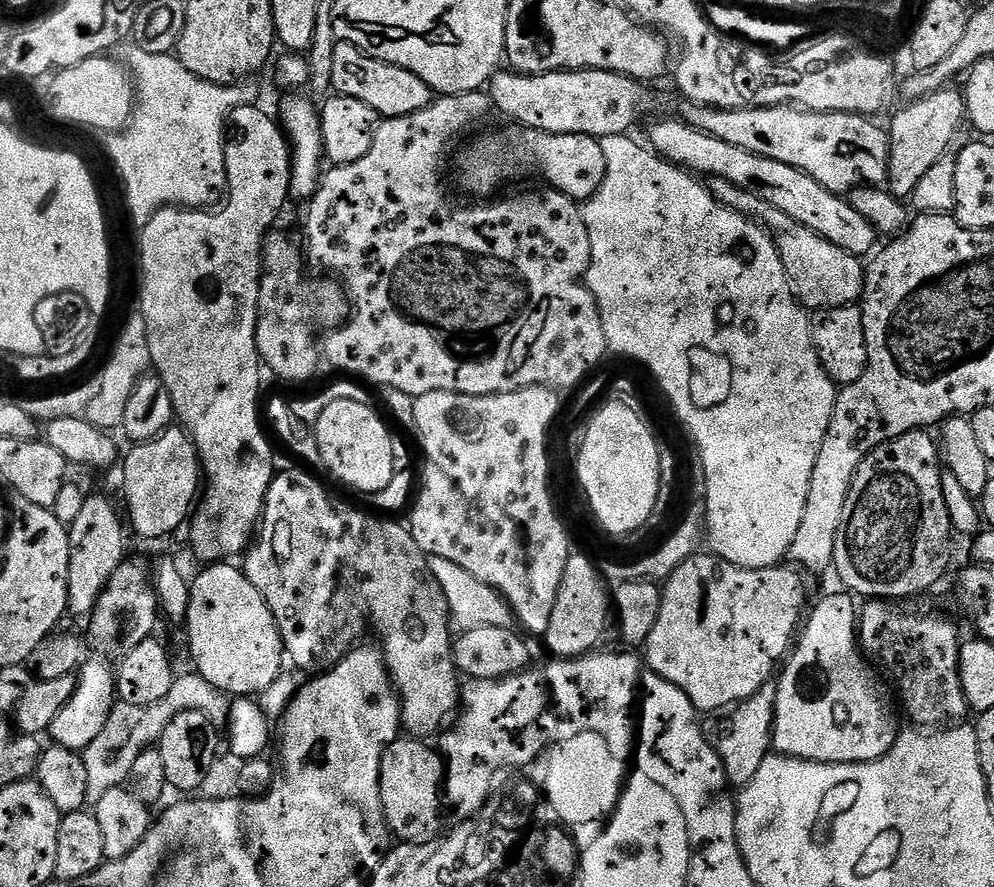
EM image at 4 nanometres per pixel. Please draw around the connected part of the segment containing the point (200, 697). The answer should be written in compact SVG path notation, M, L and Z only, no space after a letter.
M199 674L191 675L177 675L170 686L170 694L154 702L154 706L130 706L119 702L114 705L102 734L98 734L98 738L94 738L94 742L90 742L90 746L86 746L82 753L86 762L89 801L95 802L109 790L125 787L130 769L134 767L138 754L142 754L142 750L159 745L160 736L166 730L166 726L170 726L170 722L178 714L186 710L198 710L204 712L212 724L227 725L229 697L214 686L210 686L206 678L202 678Z

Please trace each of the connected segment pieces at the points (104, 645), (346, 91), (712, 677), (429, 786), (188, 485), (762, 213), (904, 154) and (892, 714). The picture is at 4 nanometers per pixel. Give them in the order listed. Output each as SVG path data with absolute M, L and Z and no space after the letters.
M128 558L118 566L118 570L114 570L110 582L106 582L106 590L102 590L91 616L87 617L86 636L104 652L123 654L153 639L156 619L161 619L161 616L160 600L156 596L154 576L149 565L147 568Z
M341 40L334 46L332 88L341 96L350 96L366 102L381 117L401 116L422 109L434 99L432 87L418 74L397 64L379 60L363 52L358 46Z
M697 554L690 557L686 562L682 562L682 566L678 566L678 570L674 570L672 577L669 580L663 581L660 594L660 609L658 610L658 622L654 622L654 630L650 630L648 640L642 645L642 659L647 664L648 669L654 674L658 674L666 682L678 686L678 690L682 690L682 694L686 694L686 698L690 698L690 702L696 707L697 713L700 714L704 714L704 712L716 712L719 708L724 708L723 710L731 709L733 706L739 704L741 700L745 700L756 694L764 684L769 683L773 679L778 665L789 655L790 649L797 639L798 629L801 627L802 617L805 615L806 605L809 603L808 588L804 585L803 580L805 577L795 567L739 568L730 562L720 559L715 554L704 555Z
M398 738L382 758L380 793L388 831L400 842L424 842L435 837L446 765L441 753L420 738Z
M173 426L153 440L141 440L131 447L128 457L125 455L122 460L124 500L128 503L126 520L131 531L133 528L138 535L148 540L160 540L178 531L183 524L185 527L197 503L202 488L202 469L196 443L183 427Z
M721 178L713 179L710 187L723 204L729 204L731 208L755 218L775 236L784 269L788 272L792 287L805 309L841 308L847 304L856 304L863 297L866 268L861 257L852 255L847 249L839 248L814 230L802 226L802 222L790 218L747 187Z
M945 86L939 88L936 92L931 92L929 96L922 96L918 100L914 100L908 103L905 103L905 108L901 110L900 113L897 114L896 117L892 120L892 128L890 127L890 139L892 141L892 145L890 146L890 166L888 167L888 178L886 181L887 187L890 189L893 196L897 198L908 198L911 197L915 188L918 186L919 182L921 182L922 178L925 177L927 173L929 173L930 168L934 166L936 162L947 157L949 155L950 150L948 147L951 146L952 143L956 140L956 135L960 132L960 127L965 127L966 124L966 105L964 103L964 92L958 90L955 92L955 87Z
M839 591L811 605L802 631L783 665L784 673L782 668L780 680L778 676L775 681L776 713L772 723L772 748L779 755L793 756L799 760L823 764L865 764L871 760L881 760L892 749L902 725L896 721L896 712L884 689L885 681L881 673L869 663L858 643L857 605L852 605L853 597L847 591Z

